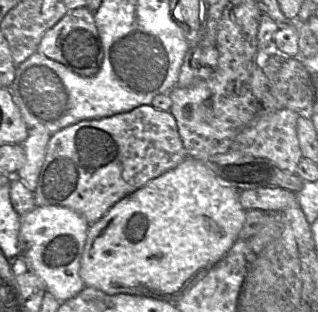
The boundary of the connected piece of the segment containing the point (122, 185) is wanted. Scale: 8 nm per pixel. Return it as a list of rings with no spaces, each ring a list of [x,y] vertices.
[[[151,105],[110,117],[83,120],[51,135],[44,163],[34,191],[36,207],[63,206],[81,214],[88,224],[101,219],[118,201],[147,182],[176,168],[188,158],[174,116]]]

